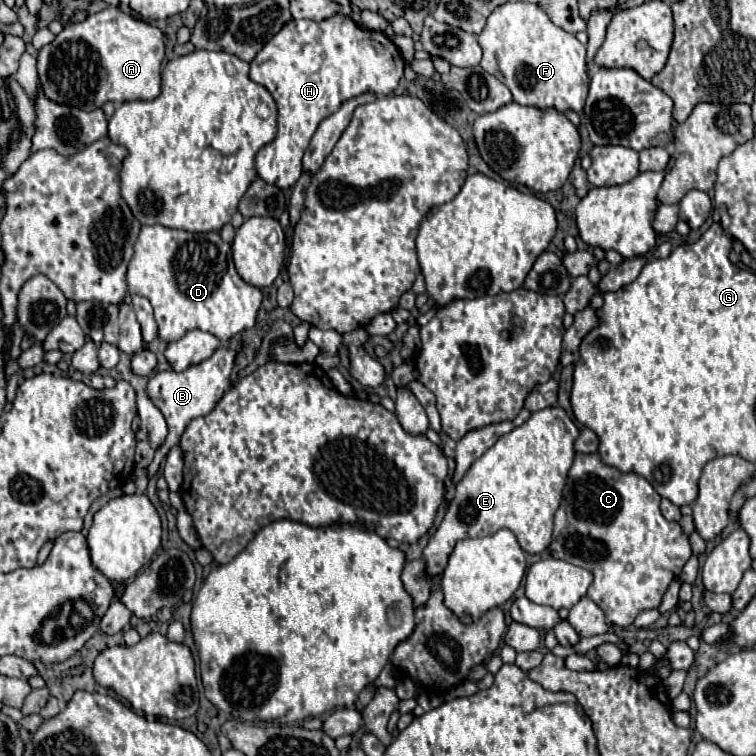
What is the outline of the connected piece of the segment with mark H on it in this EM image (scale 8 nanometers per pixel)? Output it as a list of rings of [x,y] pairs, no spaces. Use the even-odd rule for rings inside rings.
[[[342,14],[328,20],[292,20],[250,62],[250,78],[274,96],[278,106],[278,134],[256,152],[258,176],[272,186],[290,188],[302,174],[302,156],[318,124],[334,114],[342,102],[364,92],[386,96],[402,78],[404,60],[394,42],[382,34],[356,26]]]

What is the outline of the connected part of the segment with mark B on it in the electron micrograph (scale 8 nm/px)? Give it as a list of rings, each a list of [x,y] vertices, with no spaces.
[[[232,338],[230,346],[218,348],[208,360],[186,368],[184,372],[174,372],[174,370],[166,370],[166,372],[156,372],[148,384],[146,384],[146,394],[148,398],[154,402],[154,406],[164,414],[166,424],[168,424],[168,438],[166,442],[160,446],[160,450],[156,450],[154,460],[148,466],[150,476],[154,476],[158,472],[160,460],[168,454],[168,450],[172,446],[176,446],[180,442],[180,436],[184,434],[184,428],[190,424],[190,420],[198,418],[198,416],[206,416],[222,398],[222,394],[230,388],[230,372],[234,366],[234,358],[240,350],[240,340]]]

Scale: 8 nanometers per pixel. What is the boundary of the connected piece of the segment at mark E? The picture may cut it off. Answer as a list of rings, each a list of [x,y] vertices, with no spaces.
[[[550,406],[532,412],[522,426],[500,436],[456,486],[456,496],[448,504],[442,524],[422,552],[426,574],[434,578],[444,570],[448,552],[456,540],[490,536],[500,528],[512,530],[524,552],[544,552],[552,542],[552,520],[562,500],[562,488],[574,460],[574,440],[578,434],[580,430],[568,414],[560,406]]]

